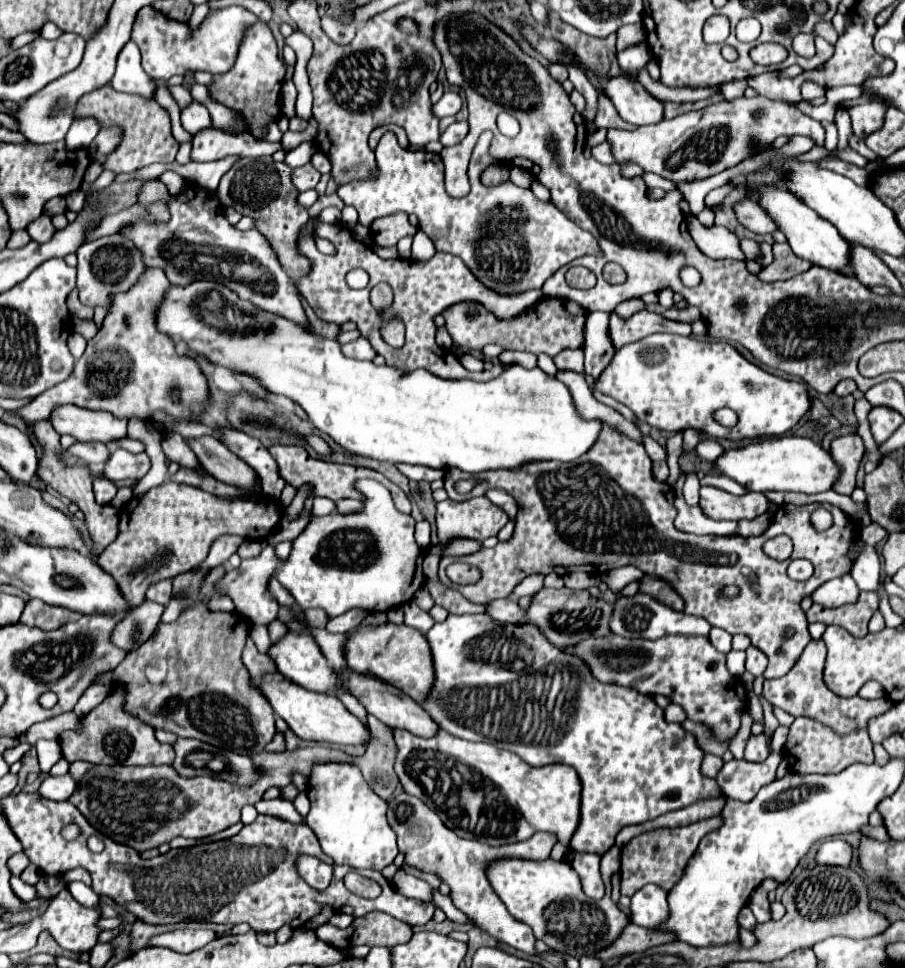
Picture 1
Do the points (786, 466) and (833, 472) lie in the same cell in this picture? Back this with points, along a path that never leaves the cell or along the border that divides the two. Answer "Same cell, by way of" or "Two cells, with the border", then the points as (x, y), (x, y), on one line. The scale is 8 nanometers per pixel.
Same cell, by way of (820, 475)

